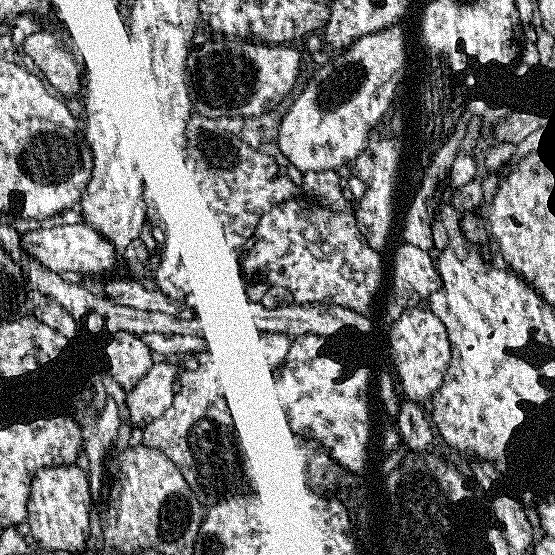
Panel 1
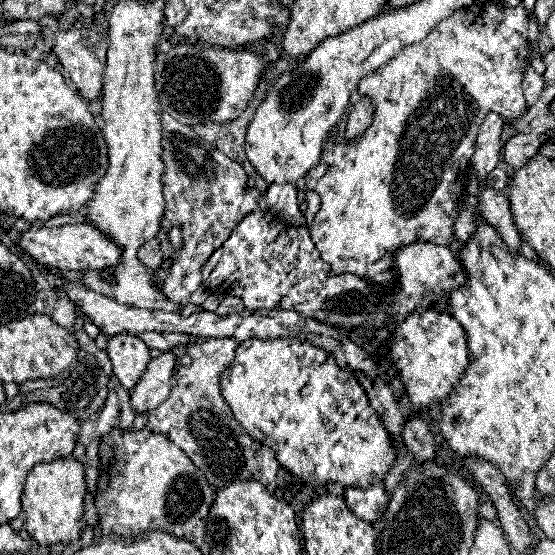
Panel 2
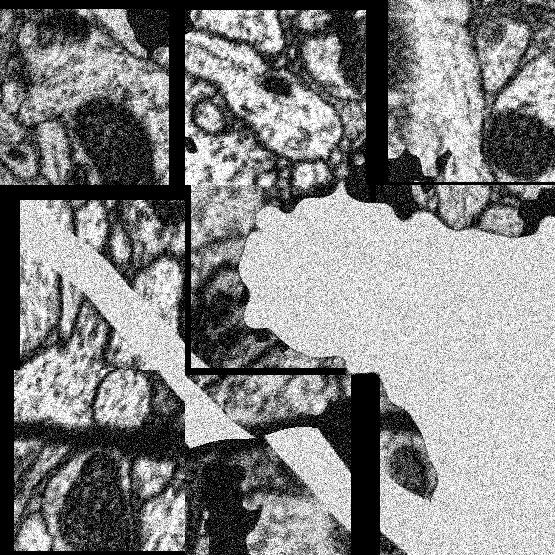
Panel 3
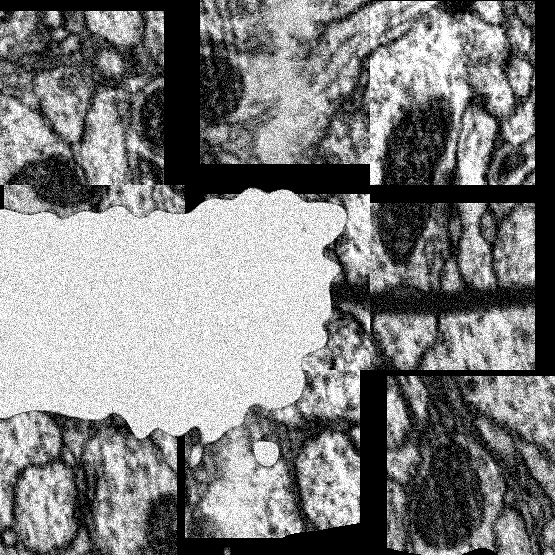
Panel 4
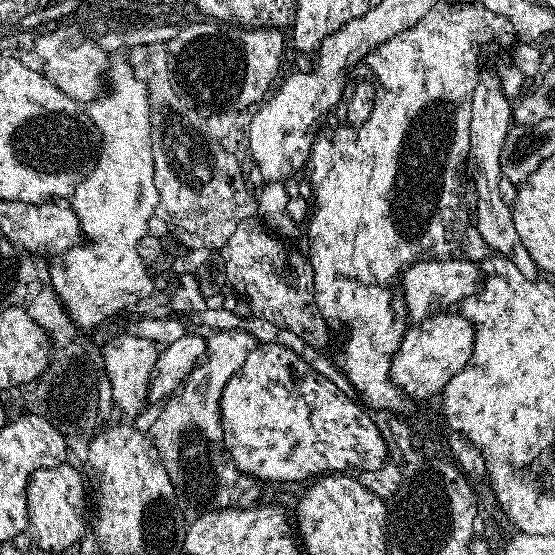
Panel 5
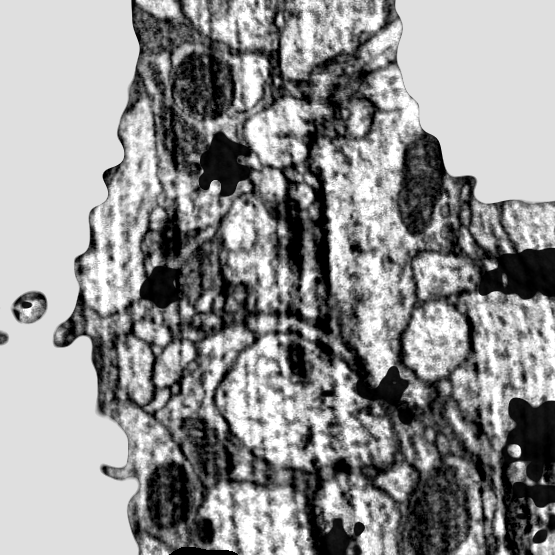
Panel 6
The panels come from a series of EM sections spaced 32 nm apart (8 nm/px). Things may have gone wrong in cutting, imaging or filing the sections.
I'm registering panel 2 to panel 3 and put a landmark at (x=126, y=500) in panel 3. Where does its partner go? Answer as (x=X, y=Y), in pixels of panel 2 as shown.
(x=390, y=522)

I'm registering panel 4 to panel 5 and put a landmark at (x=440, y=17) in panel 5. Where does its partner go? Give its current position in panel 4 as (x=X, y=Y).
(x=428, y=29)

